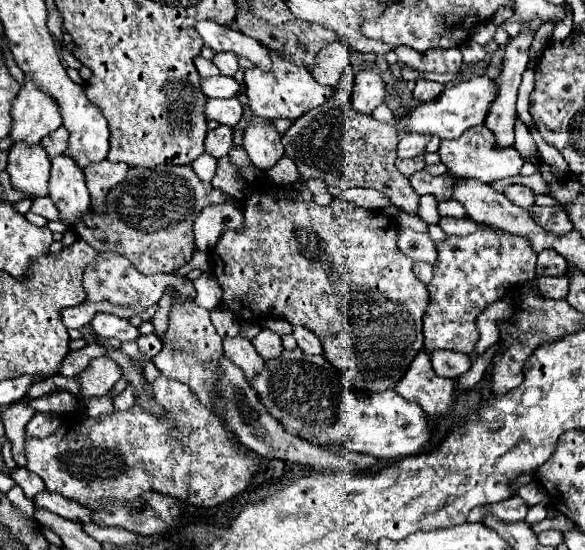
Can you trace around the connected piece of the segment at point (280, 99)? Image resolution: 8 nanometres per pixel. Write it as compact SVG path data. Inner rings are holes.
M273 51L271 59L273 59L273 67L267 73L257 69L257 67L245 71L245 85L247 85L249 107L251 107L251 113L255 117L263 117L263 119L283 117L283 119L295 121L301 115L305 115L307 111L311 111L313 107L323 105L333 95L333 87L319 85L307 69L289 63L287 59L283 59L275 51Z

